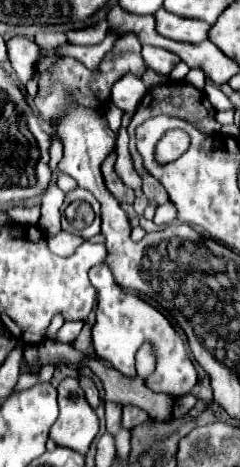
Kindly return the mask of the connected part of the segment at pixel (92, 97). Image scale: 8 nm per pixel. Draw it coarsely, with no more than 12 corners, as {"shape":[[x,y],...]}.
{"shape":[[120,37],[98,69],[60,57],[38,77],[35,108],[49,122],[73,99],[104,111],[110,87],[146,71],[138,39]]}

